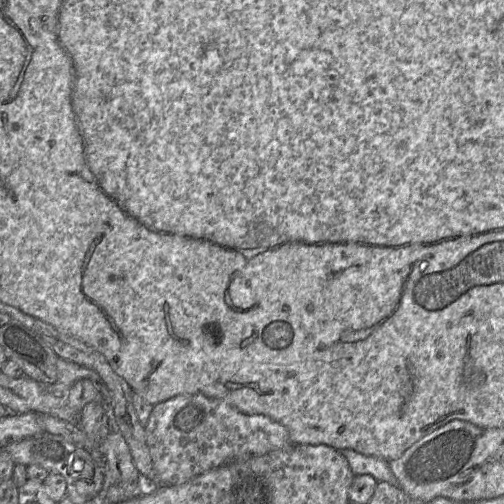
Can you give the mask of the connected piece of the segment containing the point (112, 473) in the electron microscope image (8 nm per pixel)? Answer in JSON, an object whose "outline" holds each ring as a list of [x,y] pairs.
{"outline":[[[112,430],[103,444],[103,454],[107,460],[105,486],[118,483],[132,483],[140,478],[129,446],[118,430]]]}

